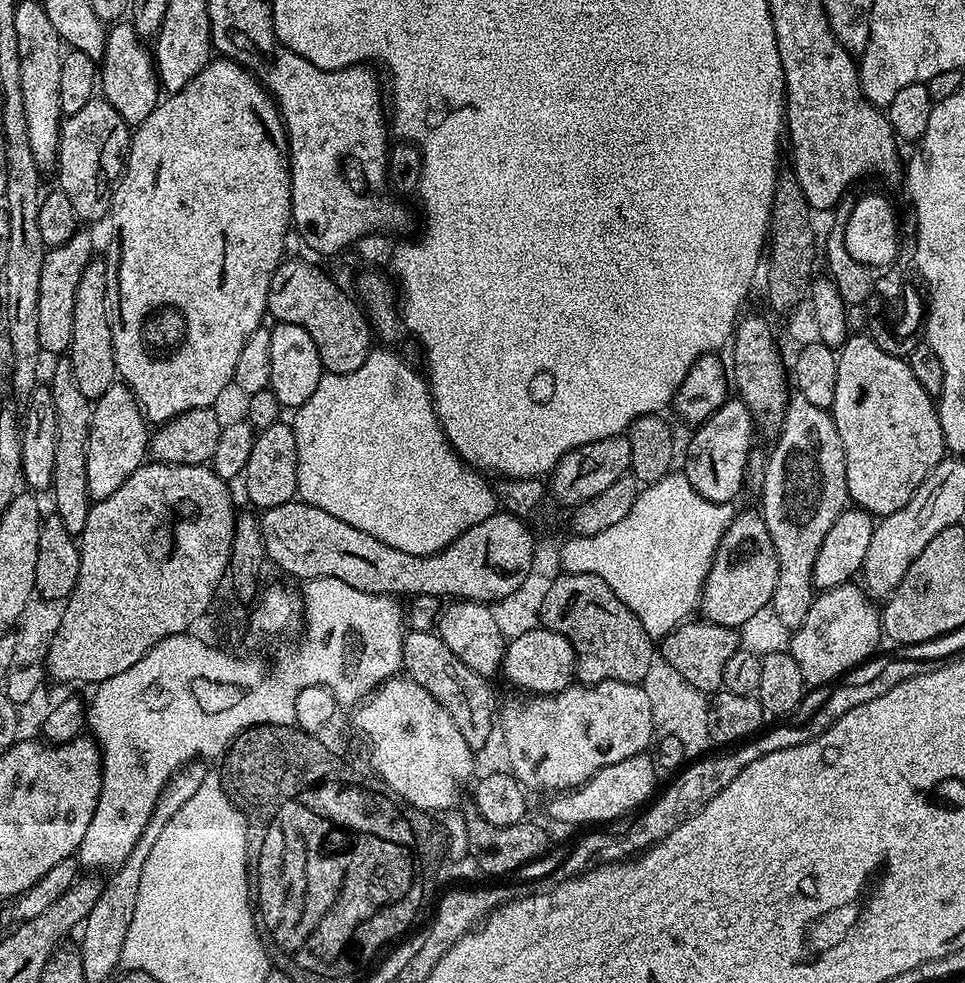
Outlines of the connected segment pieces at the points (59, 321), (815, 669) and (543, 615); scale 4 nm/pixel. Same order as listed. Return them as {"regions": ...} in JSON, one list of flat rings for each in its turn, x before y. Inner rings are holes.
{"regions":[[[78,230,73,234,70,242,62,242,62,246,47,249,42,261,42,276,38,287,38,342,45,353,67,353,71,349,74,297,78,294,78,282,82,279,82,270,93,258,92,240,84,230]],[[856,582,825,588,813,599,806,622,791,633,786,645,794,662,798,662,798,670,802,670,805,685,831,685,843,677,843,672,875,654,882,641,882,612,871,602,868,592]],[[594,573,560,574,553,580,542,602,539,623,562,634,574,646,576,655,575,679,581,685,601,684,617,680,627,684,640,684,646,670,654,663,653,637,646,634,642,622]]]}

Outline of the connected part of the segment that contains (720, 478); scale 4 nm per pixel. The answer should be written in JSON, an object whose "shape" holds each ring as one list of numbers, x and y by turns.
{"shape":[[730,398,709,420,695,429,692,441,688,444,688,457,684,460,682,471,689,479,690,486,703,499,718,504,733,503,740,488,745,487,748,475,748,455,754,450,752,415,743,400]]}

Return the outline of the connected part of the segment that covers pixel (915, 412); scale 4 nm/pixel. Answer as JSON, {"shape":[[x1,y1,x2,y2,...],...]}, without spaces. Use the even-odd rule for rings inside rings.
{"shape":[[852,334,838,348,836,357,838,362,838,382,834,386,834,402,831,406,832,420,836,423,838,434,842,438,842,450,846,458,846,482,848,483,848,498,855,507,864,509,865,512,871,512,873,517,881,518,894,514,900,507,906,506,911,496,920,487,923,480,931,474,936,466,946,456,944,447,944,435,942,434,942,426,940,425,940,413,937,405,934,403,933,397,926,394,926,390,922,390,922,385,918,382,918,378,914,378,914,370,910,370,907,359,903,356,895,356,894,354,886,354,886,350,882,350,872,341,872,337,867,334]]}

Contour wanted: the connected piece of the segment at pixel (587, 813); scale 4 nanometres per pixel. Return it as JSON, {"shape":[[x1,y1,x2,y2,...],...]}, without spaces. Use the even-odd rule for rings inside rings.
{"shape":[[641,754,626,758,622,762,614,762,614,766,598,770,598,774,591,776,579,788,553,795,549,799,552,801,548,804,547,819,568,822,575,826,607,825,604,824,607,820,616,820,627,812,635,813,643,809,657,791,656,776,658,777,658,769,651,755]]}

